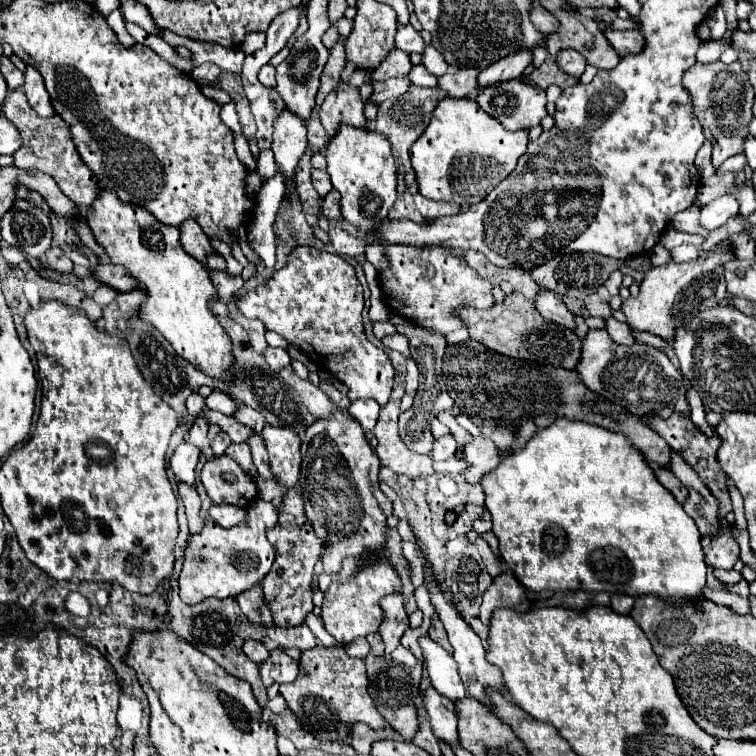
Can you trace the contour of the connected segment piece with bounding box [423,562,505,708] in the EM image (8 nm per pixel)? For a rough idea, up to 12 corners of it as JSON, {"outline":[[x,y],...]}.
{"outline":[[429,562],[431,602],[443,620],[467,694],[489,708],[483,686],[503,690],[473,628],[445,600]]}

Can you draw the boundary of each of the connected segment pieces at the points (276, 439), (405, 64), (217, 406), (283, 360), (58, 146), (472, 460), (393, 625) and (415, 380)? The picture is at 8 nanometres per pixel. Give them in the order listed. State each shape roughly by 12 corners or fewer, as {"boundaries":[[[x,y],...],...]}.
{"boundaries":[[[289,428],[261,432],[271,470],[285,488],[299,480],[301,440]],[[393,48],[371,80],[403,78],[411,70],[409,54]],[[217,392],[207,396],[209,410],[233,416],[237,402],[231,396]],[[267,346],[263,356],[273,372],[291,364],[287,350]],[[21,90],[3,114],[23,146],[15,166],[41,170],[81,208],[99,180],[81,160],[69,124],[41,118]],[[489,436],[465,444],[467,482],[499,464],[497,446]],[[403,592],[379,600],[383,622],[379,634],[385,656],[399,646],[409,620]],[[407,358],[407,394],[415,396],[419,386],[419,368]]]}

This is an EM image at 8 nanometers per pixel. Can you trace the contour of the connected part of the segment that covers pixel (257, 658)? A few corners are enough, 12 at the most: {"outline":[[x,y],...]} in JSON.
{"outline":[[247,640],[245,652],[255,664],[269,656],[267,646],[259,640]]}

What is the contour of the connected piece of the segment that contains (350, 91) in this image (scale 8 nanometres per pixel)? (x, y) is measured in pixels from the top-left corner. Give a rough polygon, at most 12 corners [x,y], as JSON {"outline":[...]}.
{"outline":[[339,82],[321,110],[329,136],[347,120],[367,128],[359,88]]}

